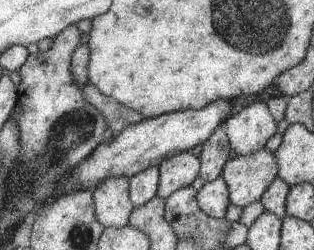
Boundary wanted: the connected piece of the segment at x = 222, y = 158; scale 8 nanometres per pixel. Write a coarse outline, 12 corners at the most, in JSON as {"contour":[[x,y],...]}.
{"contour":[[225,125],[203,142],[201,178],[213,182],[231,158]]}

